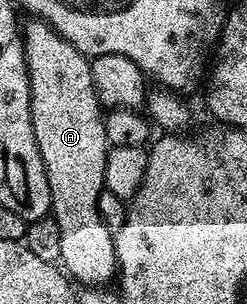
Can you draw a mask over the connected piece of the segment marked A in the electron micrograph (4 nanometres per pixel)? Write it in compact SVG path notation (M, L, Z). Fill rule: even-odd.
M33 17L28 21L23 27L23 42L29 70L29 108L51 189L51 216L59 225L59 263L70 280L105 287L117 275L114 232L103 225L97 208L99 193L105 190L110 145L103 108L93 88L90 60L41 19Z

